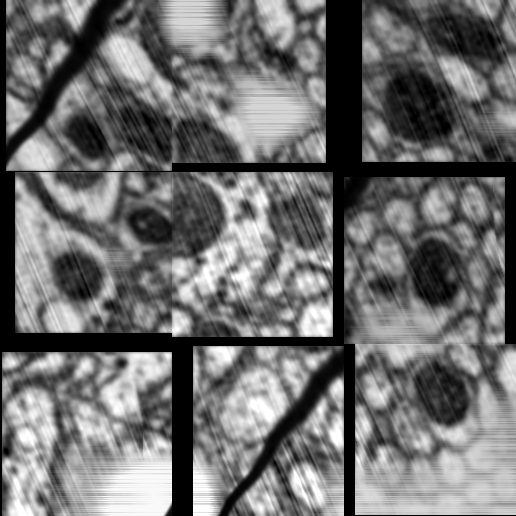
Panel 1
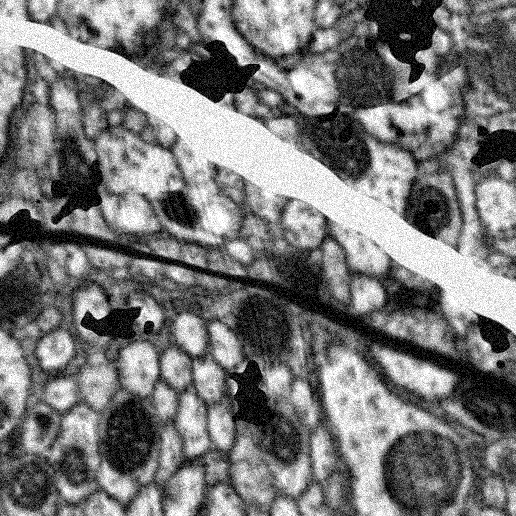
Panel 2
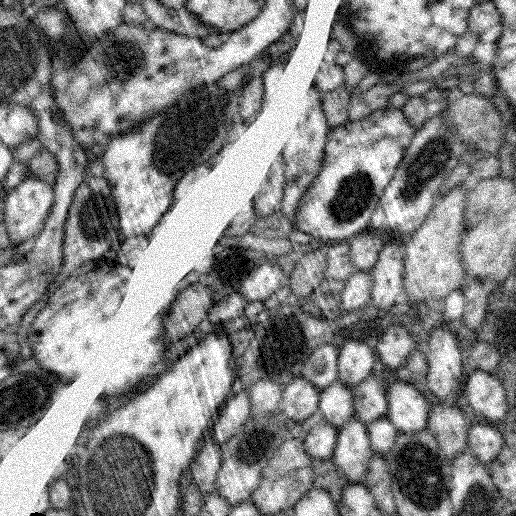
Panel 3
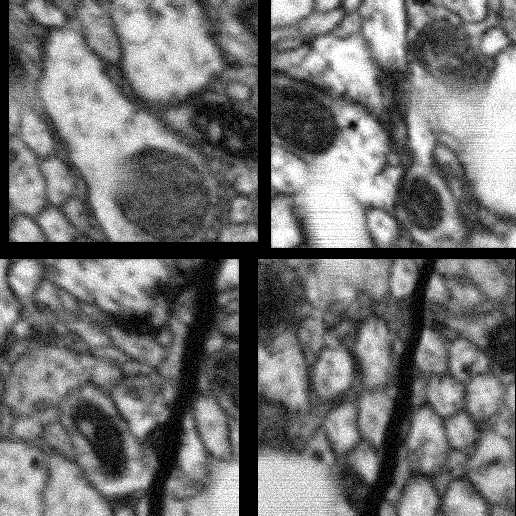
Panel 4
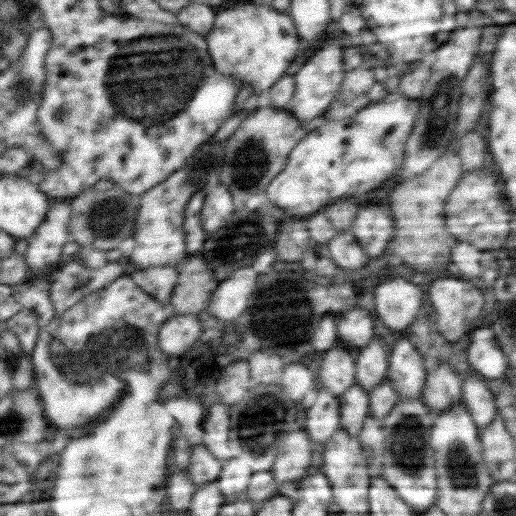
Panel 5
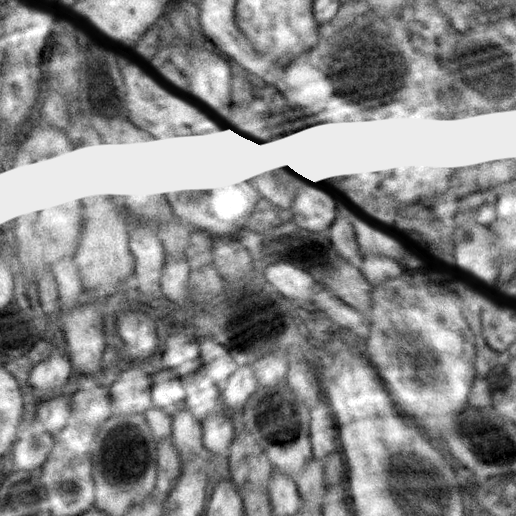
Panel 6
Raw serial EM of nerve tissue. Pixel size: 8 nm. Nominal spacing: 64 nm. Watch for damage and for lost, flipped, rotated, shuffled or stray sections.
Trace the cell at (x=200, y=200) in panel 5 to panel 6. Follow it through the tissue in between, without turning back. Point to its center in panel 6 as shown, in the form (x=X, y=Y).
(x=341, y=234)

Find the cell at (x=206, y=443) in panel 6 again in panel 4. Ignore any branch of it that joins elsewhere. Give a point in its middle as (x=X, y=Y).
(x=462, y=433)

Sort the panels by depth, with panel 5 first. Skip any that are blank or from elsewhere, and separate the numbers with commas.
5, 1, 6, 2, 3, 4

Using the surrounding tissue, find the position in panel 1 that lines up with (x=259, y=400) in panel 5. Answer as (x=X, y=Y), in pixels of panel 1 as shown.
(x=440, y=366)

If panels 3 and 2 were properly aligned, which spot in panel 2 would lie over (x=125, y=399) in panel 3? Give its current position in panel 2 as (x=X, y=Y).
(x=411, y=391)

